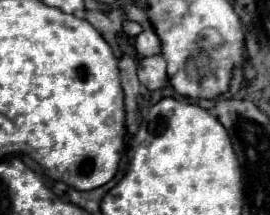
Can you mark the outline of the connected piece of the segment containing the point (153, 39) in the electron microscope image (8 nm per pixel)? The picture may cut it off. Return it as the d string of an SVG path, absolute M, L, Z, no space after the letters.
M143 30L139 36L135 36L135 50L137 50L139 58L161 54L159 36L153 30Z

